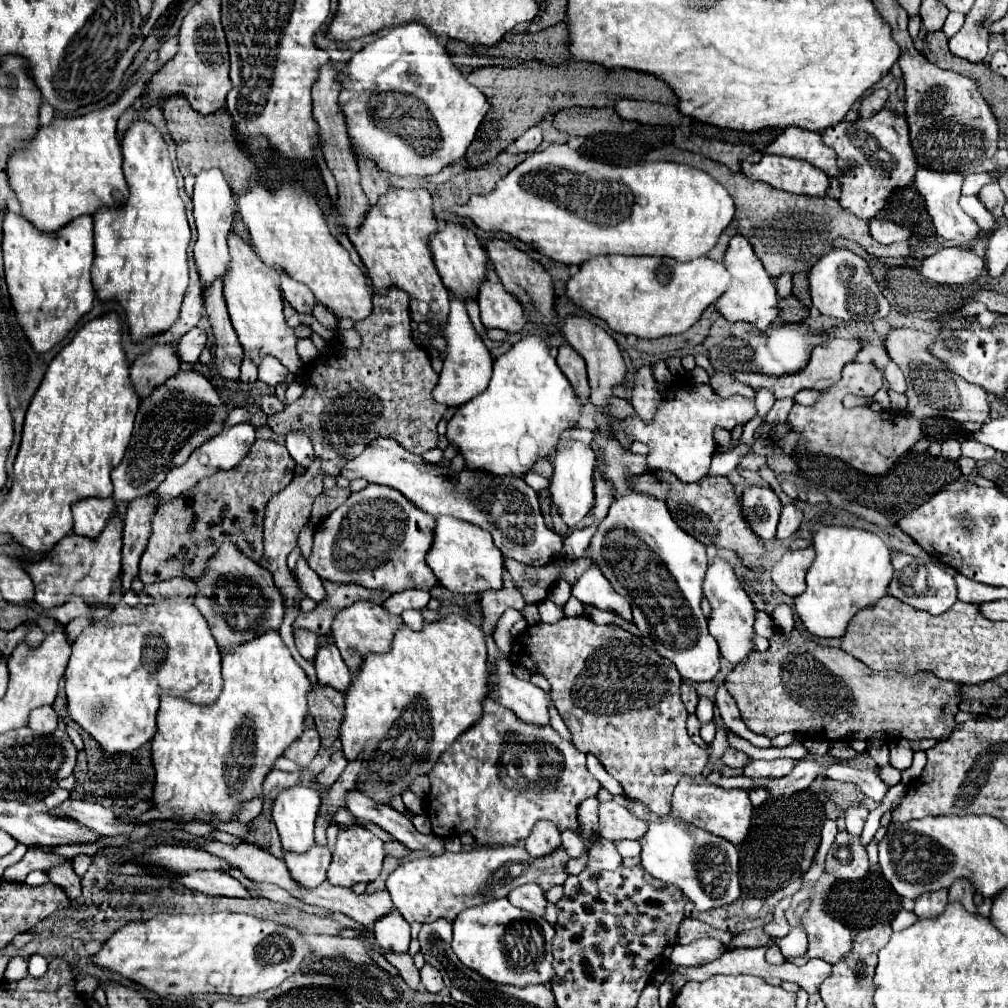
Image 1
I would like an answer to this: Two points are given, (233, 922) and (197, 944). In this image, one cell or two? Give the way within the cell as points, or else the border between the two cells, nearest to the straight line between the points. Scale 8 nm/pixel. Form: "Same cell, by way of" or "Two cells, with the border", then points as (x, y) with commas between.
Same cell, by way of (217, 937)

